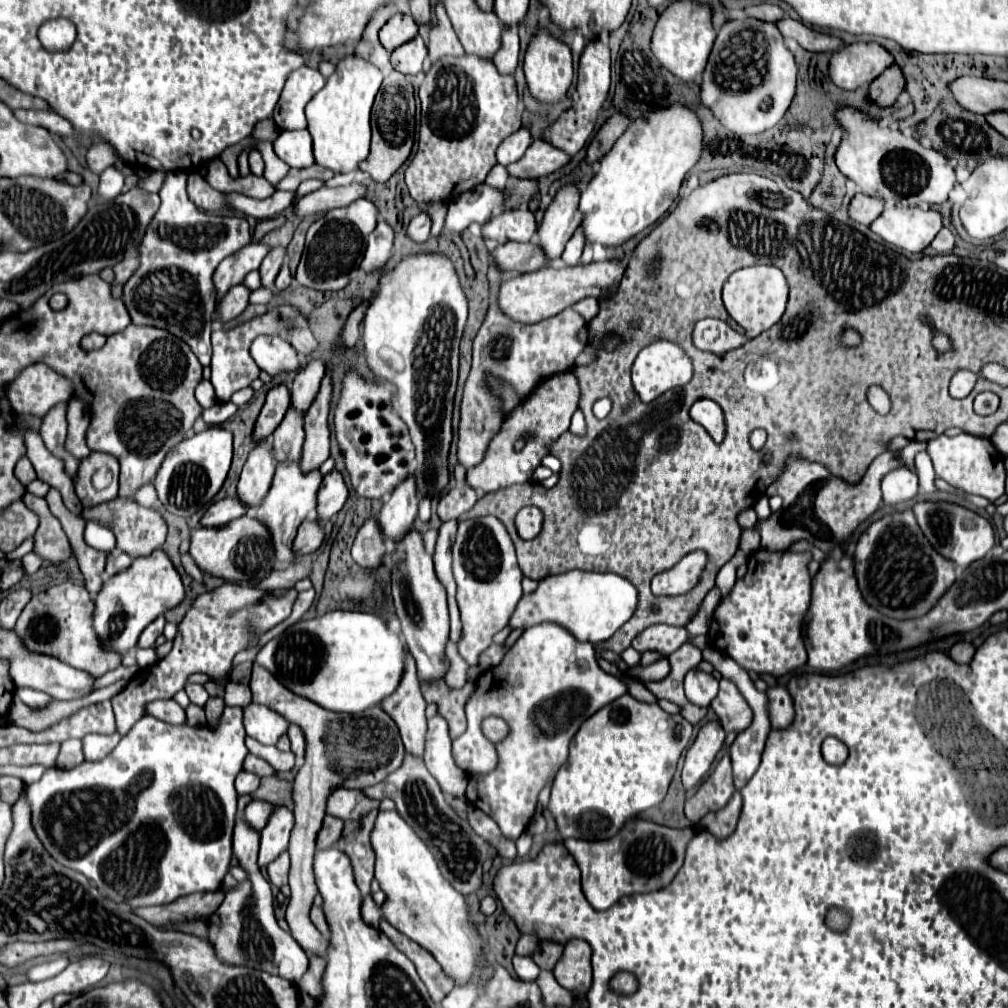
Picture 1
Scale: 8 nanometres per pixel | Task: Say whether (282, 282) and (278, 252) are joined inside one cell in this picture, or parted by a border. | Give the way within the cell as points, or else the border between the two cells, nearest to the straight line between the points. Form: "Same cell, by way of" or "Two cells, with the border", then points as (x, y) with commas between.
Two cells, with the border (274, 288), (277, 275), (279, 274), (280, 268), (282, 267), (283, 261), (285, 260), (286, 256)

